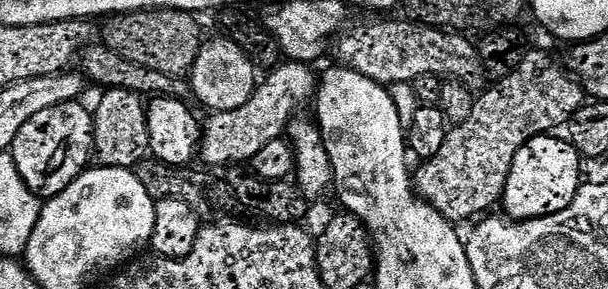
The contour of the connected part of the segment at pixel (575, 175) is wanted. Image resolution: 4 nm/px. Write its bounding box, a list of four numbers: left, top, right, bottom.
[502,133,583,220]

